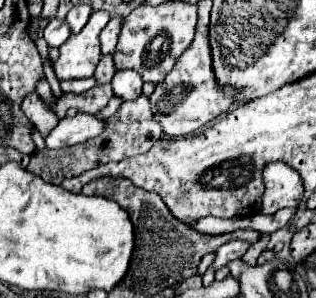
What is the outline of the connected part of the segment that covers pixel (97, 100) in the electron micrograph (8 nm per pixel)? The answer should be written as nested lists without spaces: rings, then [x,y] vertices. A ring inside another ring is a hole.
[[[106,83],[106,85],[96,85],[94,89],[90,89],[90,91],[86,91],[86,93],[80,93],[80,95],[64,93],[64,95],[58,99],[58,103],[56,103],[56,107],[54,107],[54,113],[56,113],[60,119],[66,115],[66,111],[68,111],[70,107],[74,107],[74,109],[78,109],[78,111],[86,111],[86,113],[98,113],[98,111],[102,111],[102,109],[108,105],[108,101],[110,101],[112,95],[114,95],[114,93],[112,93],[112,85],[110,85],[110,83]]]

